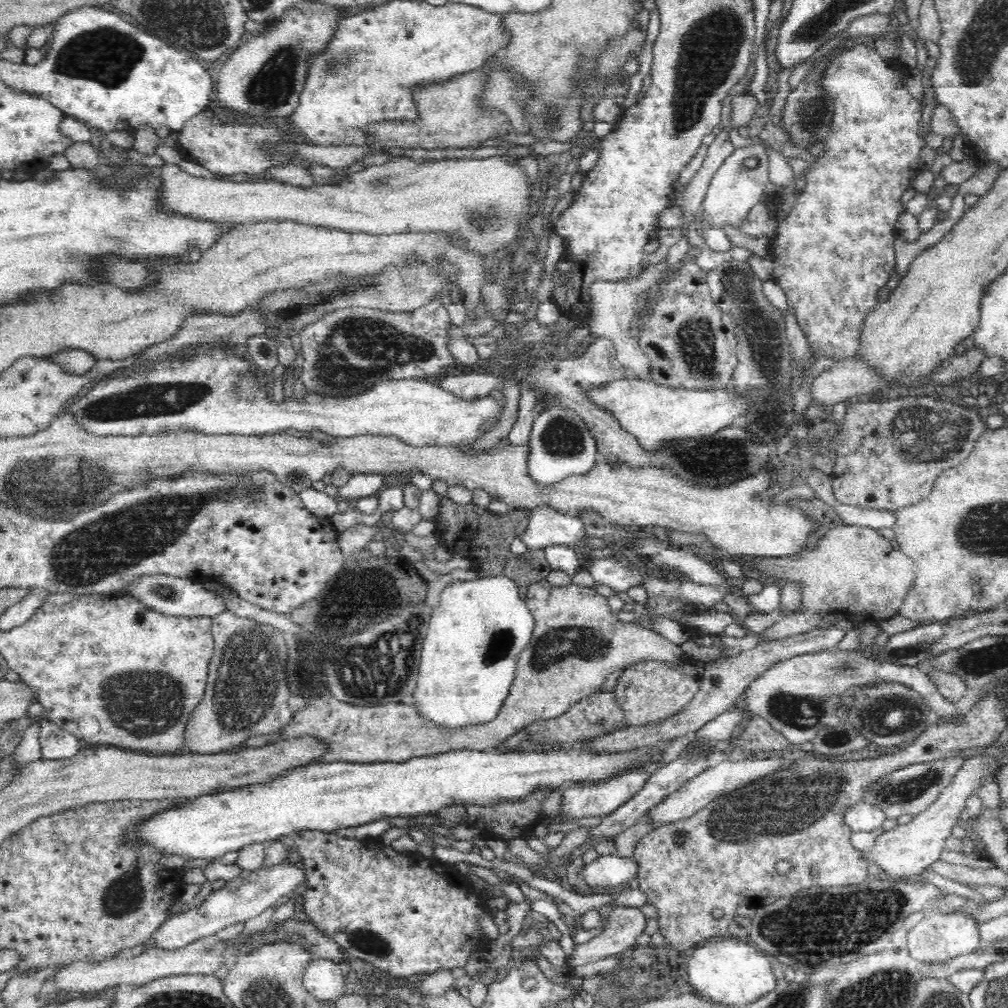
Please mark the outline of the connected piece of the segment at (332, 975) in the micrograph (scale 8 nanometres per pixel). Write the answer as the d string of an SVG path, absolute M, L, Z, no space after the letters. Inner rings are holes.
M312 958L303 974L303 985L308 993L321 1001L335 1000L344 995L346 978L338 963Z

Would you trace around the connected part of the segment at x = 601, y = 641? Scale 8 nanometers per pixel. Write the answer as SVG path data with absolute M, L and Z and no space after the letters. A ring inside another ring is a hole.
M542 579L542 582L528 586L524 602L535 620L533 635L518 655L517 676L505 703L490 722L448 728L422 718L414 705L354 706L328 694L310 700L279 732L284 740L312 734L328 743L330 750L321 758L322 763L400 763L450 750L488 751L498 748L501 742L522 730L522 726L562 716L574 703L600 689L604 680L620 668L647 660L691 661L682 646L656 631L616 618L606 599L595 587L573 583L554 586Z

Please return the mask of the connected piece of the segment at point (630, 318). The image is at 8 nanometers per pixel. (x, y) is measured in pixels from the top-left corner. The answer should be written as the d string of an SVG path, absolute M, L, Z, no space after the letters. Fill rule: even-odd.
M661 262L657 265L647 266L640 278L633 278L626 282L594 282L590 286L590 295L593 296L593 313L590 316L588 327L592 338L605 337L612 341L618 362L628 370L633 378L652 381L649 375L650 359L639 348L635 331L632 330L639 297L652 289L654 284L665 282L671 275L671 268Z

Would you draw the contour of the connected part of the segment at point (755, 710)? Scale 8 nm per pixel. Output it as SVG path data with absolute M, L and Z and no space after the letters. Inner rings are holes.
M858 649L838 650L834 653L820 651L793 656L758 674L752 687L742 693L749 716L766 719L774 730L788 739L789 744L800 745L812 741L818 730L824 727L845 725L841 704L848 692L882 681L898 682L914 689L924 697L926 704L940 719L957 719L964 714L957 709L957 704L948 702L948 699L940 694L928 672L921 671L917 666L870 660L864 658Z

